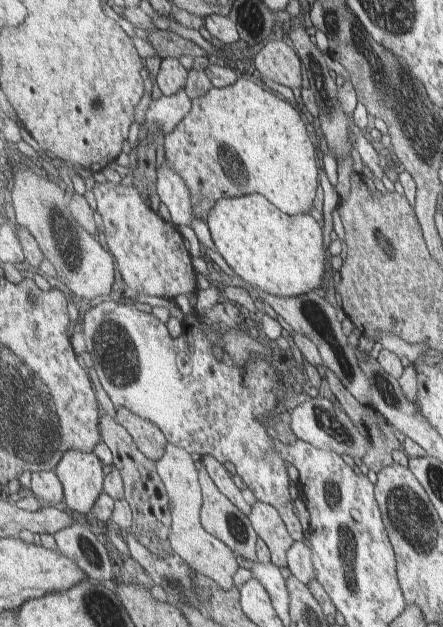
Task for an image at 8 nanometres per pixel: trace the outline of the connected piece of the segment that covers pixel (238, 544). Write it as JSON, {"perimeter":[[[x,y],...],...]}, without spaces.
{"perimeter":[[[200,460],[198,463],[198,472],[200,480],[200,488],[202,488],[203,508],[201,509],[201,522],[204,529],[224,544],[228,544],[236,555],[242,558],[250,559],[252,562],[258,561],[258,554],[256,554],[256,542],[258,542],[257,531],[253,527],[253,522],[249,516],[246,516],[236,504],[230,502],[214,483],[210,477],[205,463]]]}

